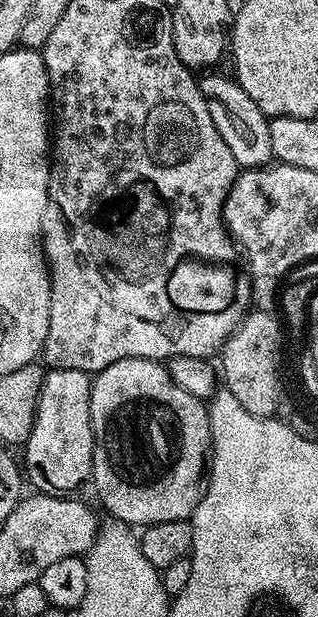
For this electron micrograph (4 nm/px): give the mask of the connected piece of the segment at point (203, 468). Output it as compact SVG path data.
M119 359L114 361L106 369L95 372L90 393L90 421L94 429L94 457L92 458L91 482L96 483L96 491L100 494L100 503L109 511L113 520L126 523L136 529L143 529L161 523L162 521L191 520L192 514L198 509L204 492L208 489L206 476L210 471L212 458L212 430L210 429L210 417L205 400L198 397L190 397L186 389L178 389L170 377L167 366L163 362L154 359Z

